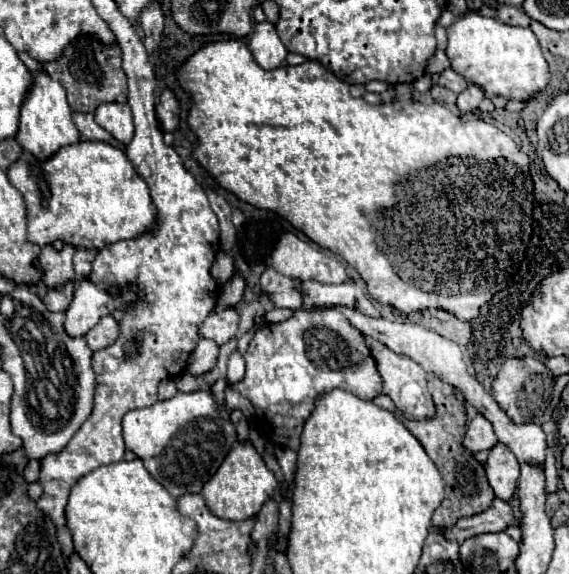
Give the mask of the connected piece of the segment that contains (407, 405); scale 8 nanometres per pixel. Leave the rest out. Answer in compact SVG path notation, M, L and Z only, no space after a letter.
M368 338L368 346L372 350L372 356L378 364L378 372L384 382L384 394L392 398L392 402L396 404L400 414L404 414L404 418L408 418L408 420L432 418L436 414L436 410L434 410L434 402L428 392L428 386L426 386L426 372L422 370L422 366L418 366L418 362L414 362L412 358L394 354L388 346L382 346L380 342L374 342L372 338Z

